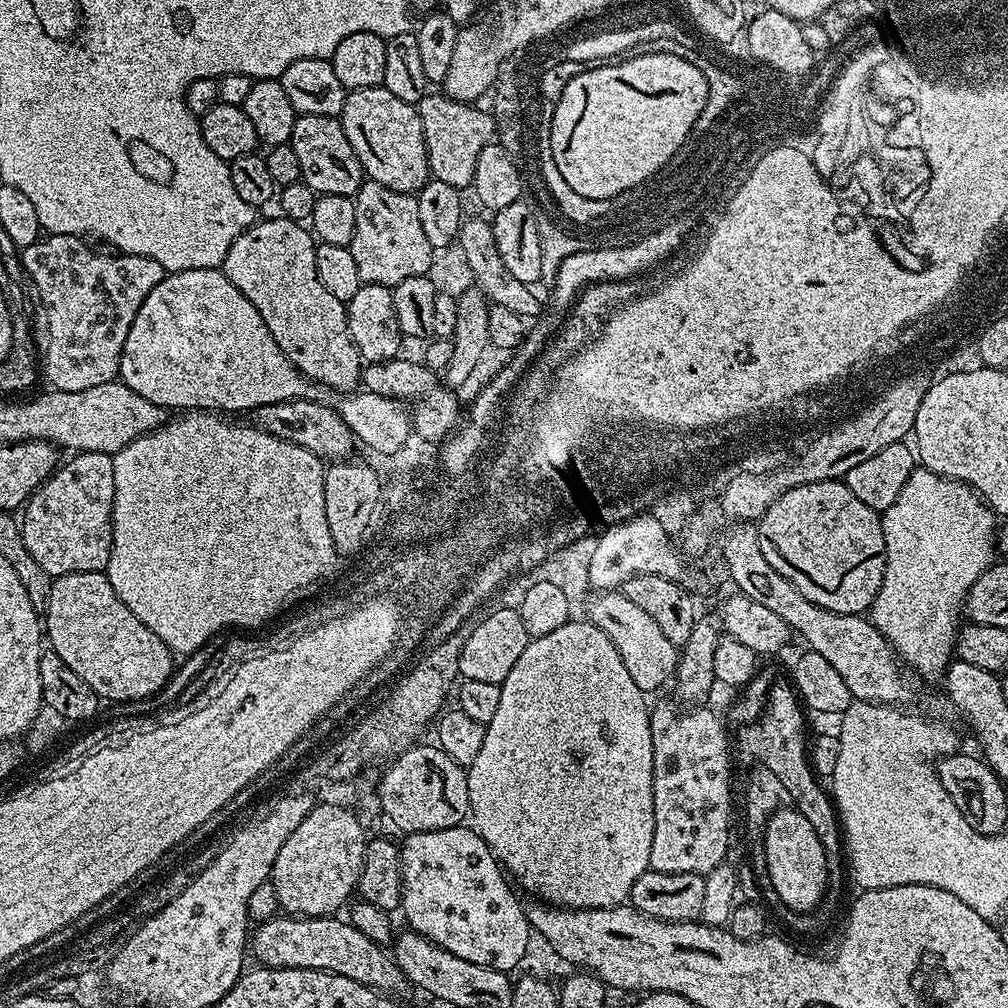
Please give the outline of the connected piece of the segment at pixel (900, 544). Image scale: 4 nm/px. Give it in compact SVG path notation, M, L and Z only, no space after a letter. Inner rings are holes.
M920 466L910 474L906 486L902 486L902 494L898 494L894 506L882 513L882 519L886 570L870 609L872 625L888 639L897 657L909 669L912 667L917 677L943 677L954 659L956 633L962 624L962 609L970 586L974 586L980 575L994 563L992 551L995 553L998 548L997 517L969 485Z

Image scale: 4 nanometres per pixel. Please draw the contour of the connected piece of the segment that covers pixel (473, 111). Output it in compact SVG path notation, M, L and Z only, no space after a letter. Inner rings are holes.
M429 94L420 99L418 111L422 118L422 134L426 142L426 158L428 159L428 171L431 179L438 182L446 182L461 190L467 189L474 178L474 166L478 166L478 154L482 154L485 146L493 143L496 134L496 123L491 111L484 112L472 102L452 100L443 94Z

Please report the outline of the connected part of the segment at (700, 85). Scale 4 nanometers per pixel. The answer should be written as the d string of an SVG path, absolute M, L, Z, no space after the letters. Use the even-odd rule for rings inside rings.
M659 52L653 56L643 56L641 60L632 60L632 66L622 66L621 68L604 68L604 72L589 70L586 74L578 74L571 77L564 84L561 100L554 110L552 125L550 126L550 149L553 151L554 163L562 177L566 178L566 183L577 194L582 194L585 198L608 199L621 195L624 192L632 192L645 182L651 181L672 160L675 153L680 149L686 139L685 133L671 132L672 127L687 129L689 125L698 122L698 114L706 106L706 78L697 66L688 61L684 61L674 54Z

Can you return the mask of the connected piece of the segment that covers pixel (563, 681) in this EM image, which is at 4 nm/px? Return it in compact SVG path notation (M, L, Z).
M569 619L568 623L558 626L558 630L553 630L551 634L531 637L514 670L510 670L499 685L498 710L485 727L478 758L474 758L466 770L470 794L468 811L476 833L486 842L486 846L490 846L505 873L521 889L524 887L532 898L554 904L557 908L619 908L631 897L634 882L649 871L650 842L654 842L654 750L648 717L650 704L644 701L647 700L646 693L634 683L634 678L630 678L626 665L622 663L622 654L618 654L614 642L610 642L610 638L606 638L606 634L598 630L591 620L576 619Z

